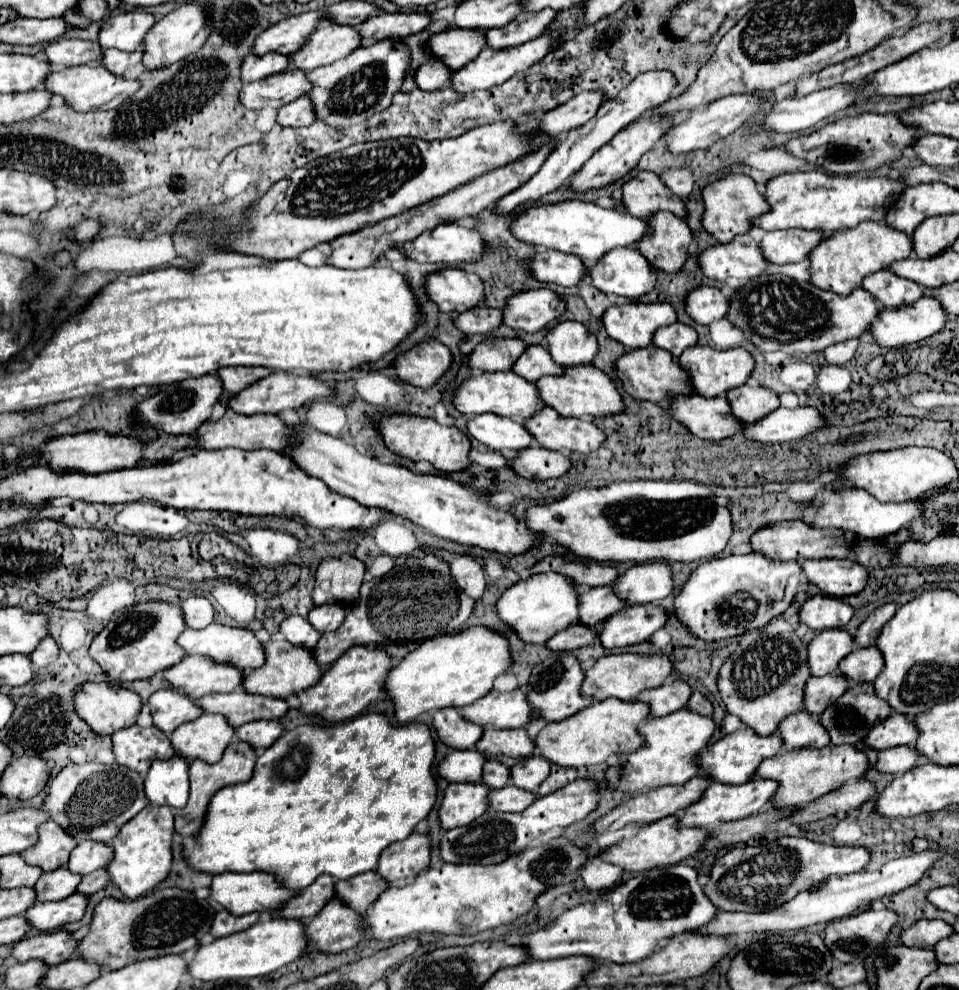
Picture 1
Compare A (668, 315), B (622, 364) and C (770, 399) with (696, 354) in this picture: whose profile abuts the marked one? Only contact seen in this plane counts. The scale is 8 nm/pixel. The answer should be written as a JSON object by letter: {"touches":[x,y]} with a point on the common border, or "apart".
{"A":"apart","B":{"touches":[686,373]},"C":{"touches":[732,388]}}

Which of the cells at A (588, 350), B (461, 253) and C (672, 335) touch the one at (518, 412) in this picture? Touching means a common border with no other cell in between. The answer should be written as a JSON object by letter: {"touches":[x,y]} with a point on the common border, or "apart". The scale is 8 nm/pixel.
{"A":"apart","B":"apart","C":"apart"}

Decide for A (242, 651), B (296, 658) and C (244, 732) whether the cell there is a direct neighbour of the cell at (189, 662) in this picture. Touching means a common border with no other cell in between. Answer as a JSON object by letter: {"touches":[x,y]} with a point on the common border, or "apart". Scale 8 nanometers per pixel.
{"A":{"touches":[217,662]},"B":{"touches":[244,678]},"C":"apart"}

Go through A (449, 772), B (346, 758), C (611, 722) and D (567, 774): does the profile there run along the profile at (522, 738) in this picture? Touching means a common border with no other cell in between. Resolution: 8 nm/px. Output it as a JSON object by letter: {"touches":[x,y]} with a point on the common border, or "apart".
{"A":{"touches":[481,753]},"B":"apart","C":{"touches":[535,746]},"D":"apart"}

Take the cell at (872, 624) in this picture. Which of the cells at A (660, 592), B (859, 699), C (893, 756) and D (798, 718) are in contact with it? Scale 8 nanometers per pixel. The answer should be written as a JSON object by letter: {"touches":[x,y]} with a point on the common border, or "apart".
{"A":"apart","B":"apart","C":"apart","D":"apart"}

